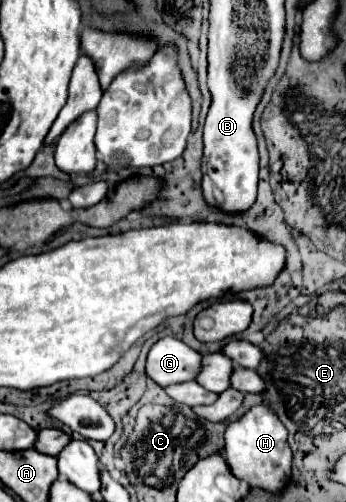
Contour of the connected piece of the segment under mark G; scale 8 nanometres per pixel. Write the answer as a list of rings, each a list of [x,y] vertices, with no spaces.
[[[165,336],[153,344],[147,356],[147,376],[161,388],[195,380],[201,372],[201,354],[185,342]]]

